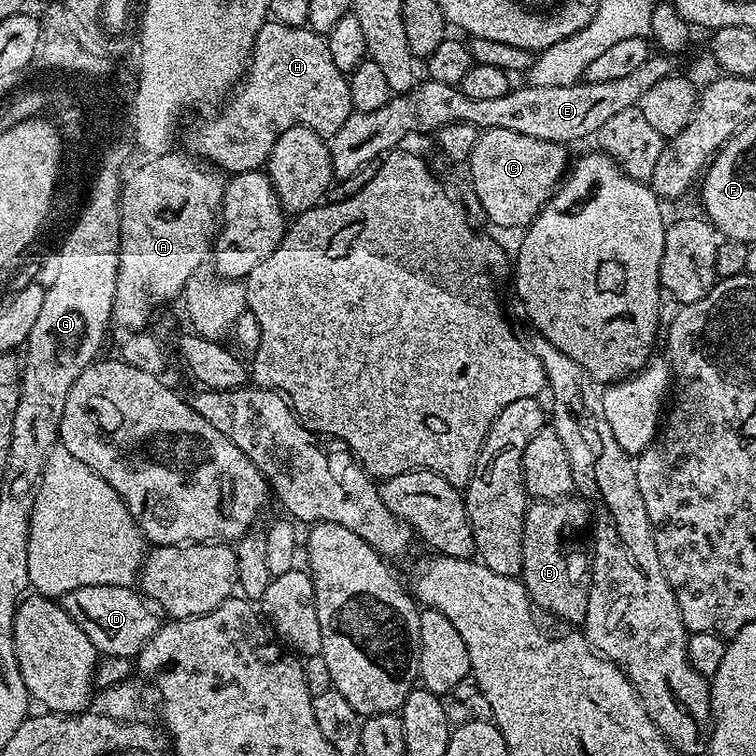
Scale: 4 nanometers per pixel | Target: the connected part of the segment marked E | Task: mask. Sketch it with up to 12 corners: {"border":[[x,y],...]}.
{"border":[[667,55],[611,82],[466,98],[421,79],[328,140],[350,178],[411,132],[470,122],[572,146],[673,75]]}

